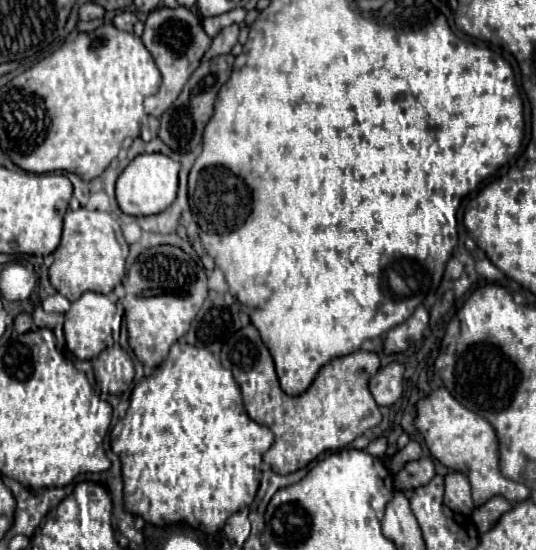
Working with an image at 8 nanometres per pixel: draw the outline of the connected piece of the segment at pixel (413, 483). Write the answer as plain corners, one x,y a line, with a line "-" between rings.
418,458
418,460
412,460
412,462
404,464
404,468
396,474
394,484
396,484
398,490
408,492
408,490
414,490
416,486
428,484
432,476
434,476
432,458

